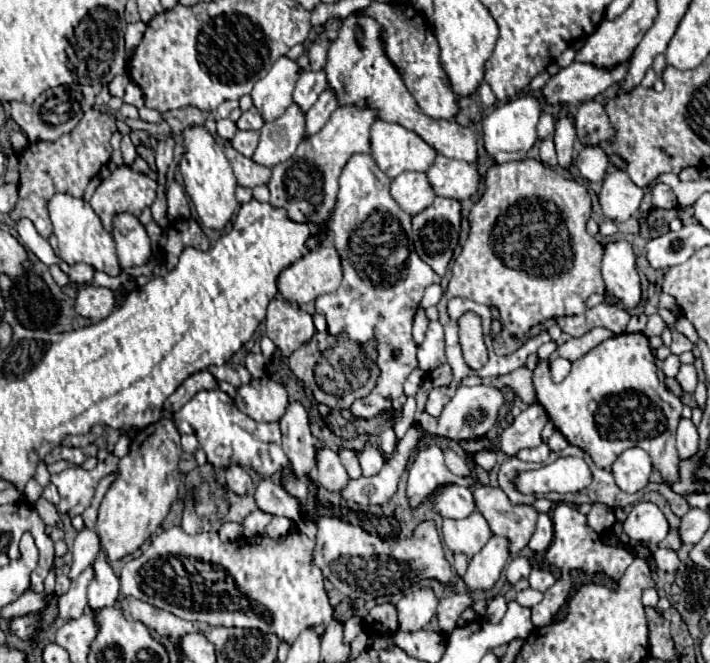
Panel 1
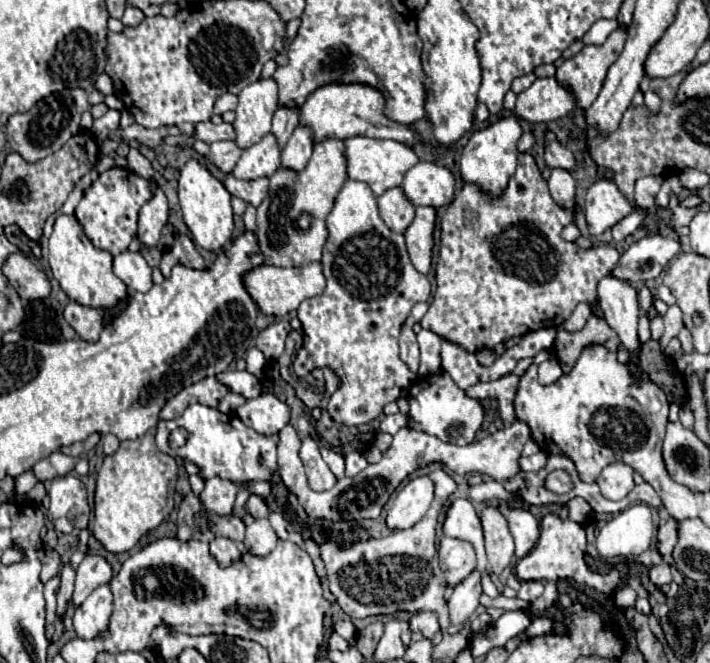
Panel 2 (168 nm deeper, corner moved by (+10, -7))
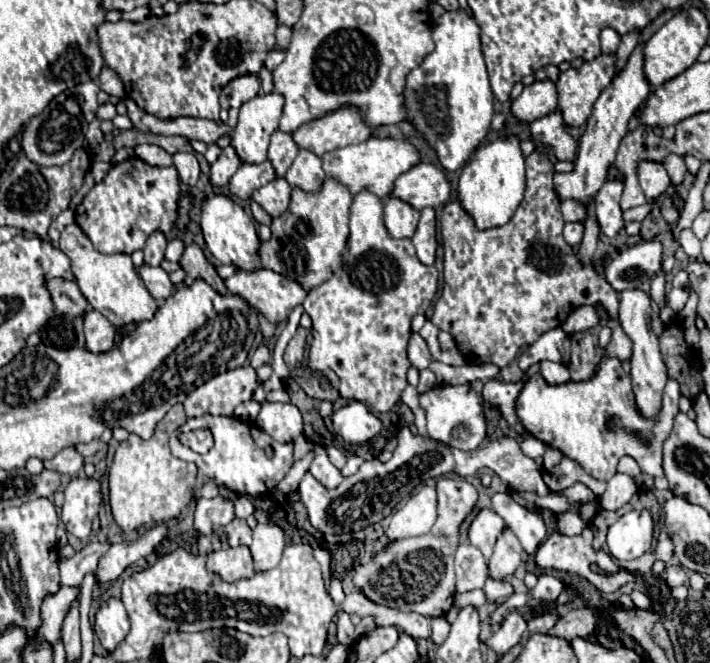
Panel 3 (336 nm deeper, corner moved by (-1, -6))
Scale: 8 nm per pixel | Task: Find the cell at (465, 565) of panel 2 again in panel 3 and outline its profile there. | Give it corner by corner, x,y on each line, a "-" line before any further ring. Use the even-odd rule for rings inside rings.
458,545
454,555
456,565
456,593
468,593
484,587
488,579
488,565
480,549
472,545

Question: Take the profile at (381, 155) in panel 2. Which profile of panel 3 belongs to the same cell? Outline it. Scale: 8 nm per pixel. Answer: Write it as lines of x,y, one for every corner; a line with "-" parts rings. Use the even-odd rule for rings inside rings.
370,137
368,141
324,153
322,163
324,163
322,167
324,167
326,175
338,179
340,183
344,183
350,189
352,195
356,195
362,189
368,189
374,195
378,195
380,199
386,199
392,193
392,183
396,183
396,179
404,171
408,171
416,163
420,163
420,151
412,143
402,141
402,139

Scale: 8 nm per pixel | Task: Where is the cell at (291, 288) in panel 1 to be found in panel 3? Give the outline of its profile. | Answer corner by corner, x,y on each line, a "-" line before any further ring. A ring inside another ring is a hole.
256,269
256,271
238,271
234,277
224,281
228,291
234,295
244,297
252,307
256,307
268,321
272,323
280,323
286,321
288,315
292,313
292,309
296,305
300,305
308,291
304,291
304,287
300,287
300,283
292,283
290,279
286,279
280,273
274,273
270,269

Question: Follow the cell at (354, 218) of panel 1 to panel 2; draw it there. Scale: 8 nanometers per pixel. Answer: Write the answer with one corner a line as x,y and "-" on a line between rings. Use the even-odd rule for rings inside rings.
347,180
339,192
331,214
327,216
329,238
323,248
323,274
327,286
321,296
307,298
297,308
297,318
303,324
303,346
293,360
293,372
297,376
307,376
315,368
333,370
341,384
329,398
327,412
335,422
357,426
375,420
383,406
395,402
403,388
409,388
417,376
399,358
399,332
407,320
411,308
417,302
425,302
431,294
431,284
425,274
417,272
405,250
403,234
391,232
377,212
377,198
365,182

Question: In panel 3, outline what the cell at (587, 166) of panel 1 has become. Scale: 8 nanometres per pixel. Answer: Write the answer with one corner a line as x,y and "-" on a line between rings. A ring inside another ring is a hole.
558,111
530,123
530,131
532,131
532,137
536,141
542,141
542,143
550,145
560,161
574,161
578,143
566,131
564,119

